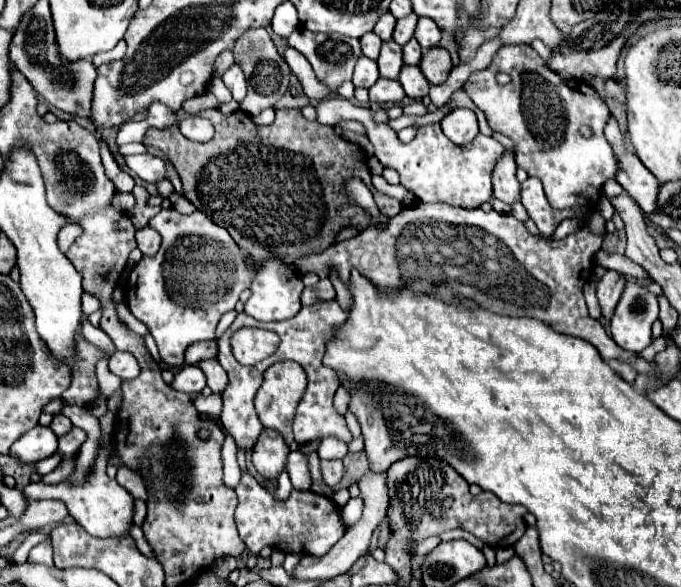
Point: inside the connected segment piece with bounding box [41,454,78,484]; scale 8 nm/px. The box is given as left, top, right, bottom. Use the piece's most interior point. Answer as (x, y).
(65, 468)

